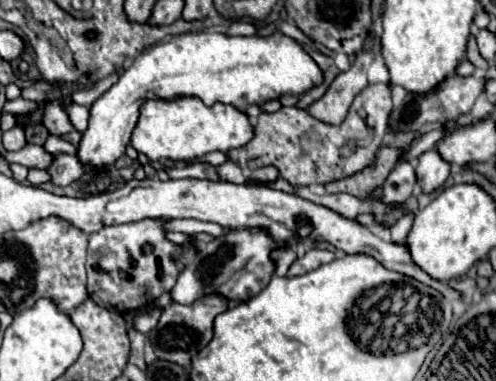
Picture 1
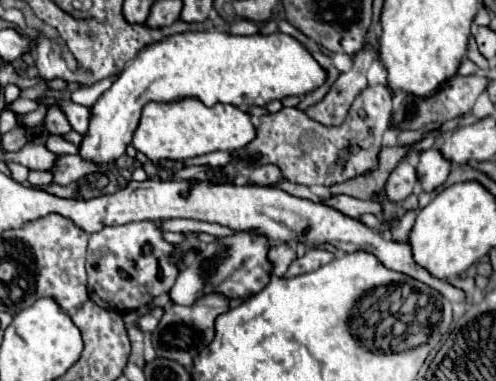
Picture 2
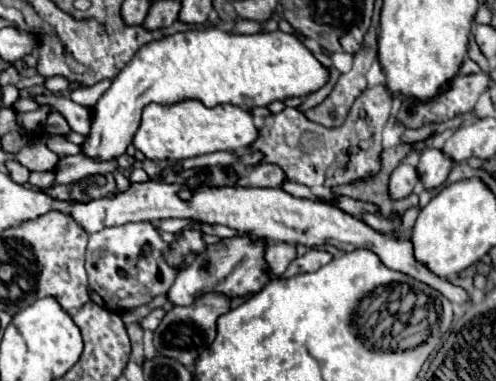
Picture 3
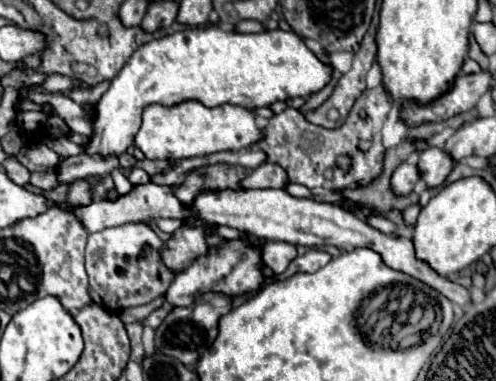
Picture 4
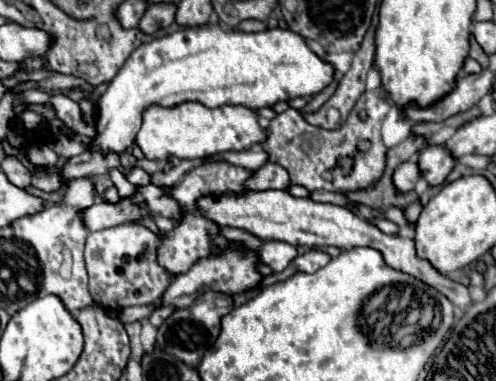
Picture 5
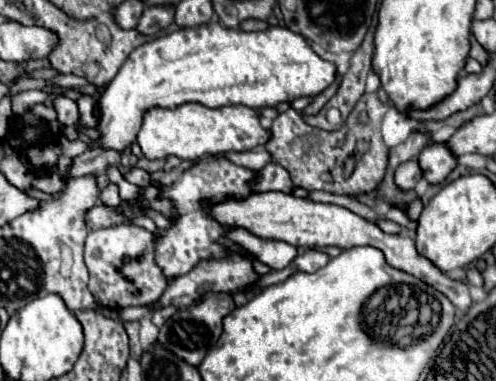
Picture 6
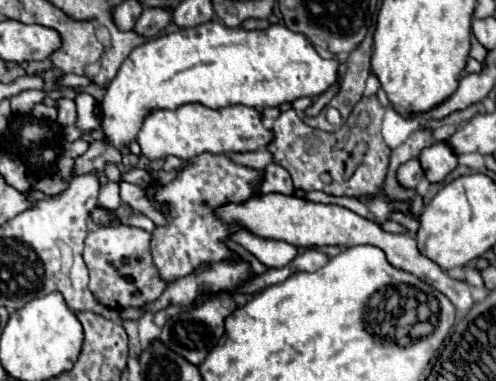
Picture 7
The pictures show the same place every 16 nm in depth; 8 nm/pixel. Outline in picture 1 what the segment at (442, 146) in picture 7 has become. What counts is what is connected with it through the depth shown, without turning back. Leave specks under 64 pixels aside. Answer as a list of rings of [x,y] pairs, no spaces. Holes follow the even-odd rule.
[[[428,150],[418,158],[416,176],[418,184],[422,186],[422,192],[430,194],[438,190],[446,182],[448,174],[450,174],[450,164],[436,150]]]

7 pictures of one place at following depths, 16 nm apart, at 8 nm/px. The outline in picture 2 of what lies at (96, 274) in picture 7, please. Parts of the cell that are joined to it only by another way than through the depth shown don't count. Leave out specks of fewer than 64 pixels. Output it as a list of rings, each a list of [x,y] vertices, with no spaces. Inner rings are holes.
[[[150,220],[102,228],[100,232],[90,234],[86,252],[90,300],[118,314],[150,304],[156,296],[166,294],[168,288],[172,288],[180,272],[176,264],[168,264],[168,252],[172,252],[172,244],[162,240],[158,222]]]

